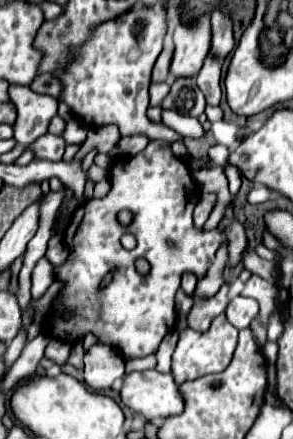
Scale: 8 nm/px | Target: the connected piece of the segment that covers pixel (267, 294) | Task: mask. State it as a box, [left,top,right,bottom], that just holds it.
[242,275,276,328]

